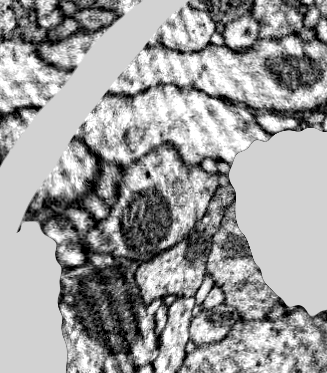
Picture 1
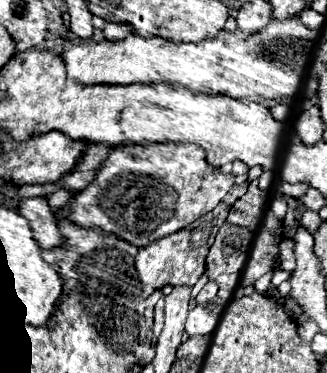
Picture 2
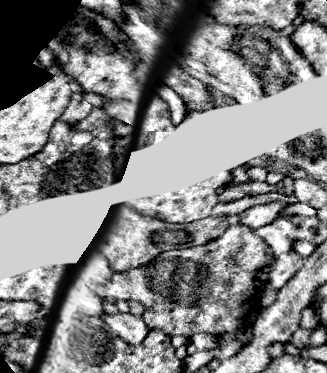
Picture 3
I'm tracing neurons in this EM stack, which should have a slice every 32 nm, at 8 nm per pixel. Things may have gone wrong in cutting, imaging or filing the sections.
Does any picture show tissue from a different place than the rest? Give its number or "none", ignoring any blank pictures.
none

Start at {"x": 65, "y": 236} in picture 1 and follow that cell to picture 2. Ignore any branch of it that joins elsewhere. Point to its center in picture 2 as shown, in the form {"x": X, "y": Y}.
{"x": 35, "y": 211}

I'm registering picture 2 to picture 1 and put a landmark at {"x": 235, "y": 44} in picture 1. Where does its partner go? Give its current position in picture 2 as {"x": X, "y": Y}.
{"x": 249, "y": 32}

